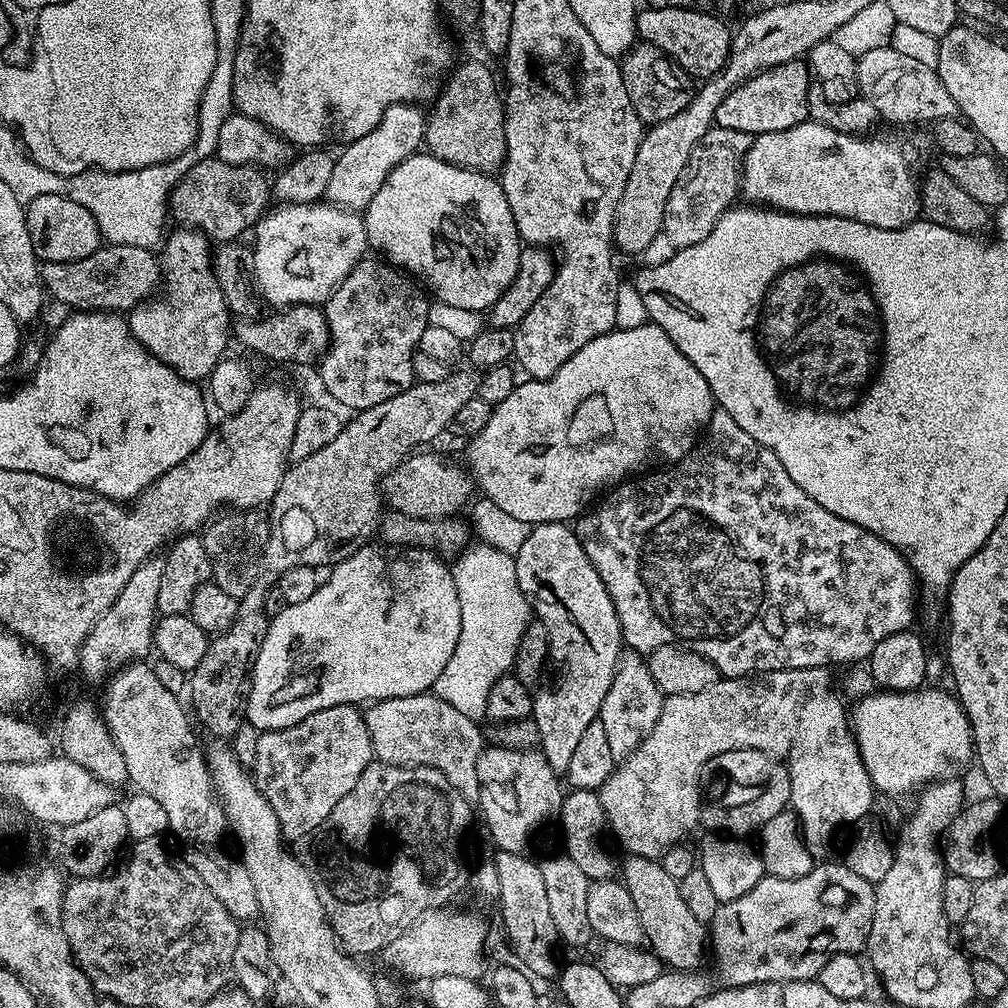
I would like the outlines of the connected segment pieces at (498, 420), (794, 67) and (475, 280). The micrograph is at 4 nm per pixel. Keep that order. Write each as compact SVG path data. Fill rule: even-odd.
M651 322L642 326L634 326L634 330L616 328L604 336L594 338L594 342L586 342L586 346L582 346L582 350L578 350L578 354L574 354L574 358L570 358L570 362L566 362L550 379L533 380L528 378L525 381L525 384L524 381L517 383L516 389L512 391L510 396L493 407L492 417L486 422L486 426L481 432L475 433L469 439L472 441L468 444L468 461L466 464L478 485L479 491L481 488L487 499L492 500L508 514L531 526L572 522L572 519L588 503L591 505L601 494L607 493L633 474L639 473L641 470L651 469L653 466L671 466L683 460L692 451L697 443L698 433L712 419L714 411L712 391L706 378L702 378L702 374L694 362L678 348L670 334Z
M797 58L763 69L751 80L744 81L726 94L722 106L716 111L716 124L722 128L748 132L753 138L767 132L790 130L809 119L809 87L810 68L803 59Z
M431 154L407 156L388 175L388 180L382 182L382 190L378 190L378 194L374 194L374 198L368 204L362 219L364 221L364 230L368 234L371 247L373 249L375 247L381 248L385 252L383 255L397 269L403 270L408 274L417 272L428 283L429 289L427 288L427 291L432 296L433 294L436 295L433 297L441 304L449 304L450 306L458 306L459 309L468 309L483 313L485 310L491 309L494 302L498 302L498 298L508 289L510 282L516 277L516 271L520 265L520 250L522 247L520 231L516 228L514 218L510 214L510 206L506 202L506 194L502 190L502 186L491 175L482 172L471 172L469 168L455 168L453 164L448 164L445 160L439 160L438 157Z

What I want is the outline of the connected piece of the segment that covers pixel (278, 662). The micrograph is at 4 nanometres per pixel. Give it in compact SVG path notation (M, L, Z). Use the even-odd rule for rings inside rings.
M400 546L379 547L358 549L353 556L346 557L328 577L325 575L321 579L320 585L316 587L314 594L310 594L310 598L306 598L306 602L281 607L280 611L269 619L266 638L258 650L256 661L252 664L250 683L246 688L246 720L260 732L282 730L286 726L294 726L302 722L302 718L310 718L310 714L318 710L326 710L335 704L364 706L377 700L402 698L426 692L435 685L442 670L446 670L446 662L450 662L454 654L454 646L458 646L458 634L462 630L462 610L458 602L458 590L452 577L451 567L429 548L405 550Z

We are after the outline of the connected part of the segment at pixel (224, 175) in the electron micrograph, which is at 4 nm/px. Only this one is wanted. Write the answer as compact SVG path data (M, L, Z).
M215 158L203 160L196 163L176 184L169 197L171 213L181 223L199 228L213 241L233 241L244 230L255 227L267 209L270 184L263 176L259 169L251 165L236 167Z

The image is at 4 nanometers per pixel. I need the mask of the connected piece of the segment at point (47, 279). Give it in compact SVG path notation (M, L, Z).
M102 246L94 254L90 254L90 258L71 260L65 264L41 263L40 279L46 285L47 295L60 296L62 303L69 304L69 309L111 310L124 314L147 301L153 295L151 292L155 290L156 284L158 288L161 283L162 268L157 257L155 260L152 255L149 249L138 246Z

